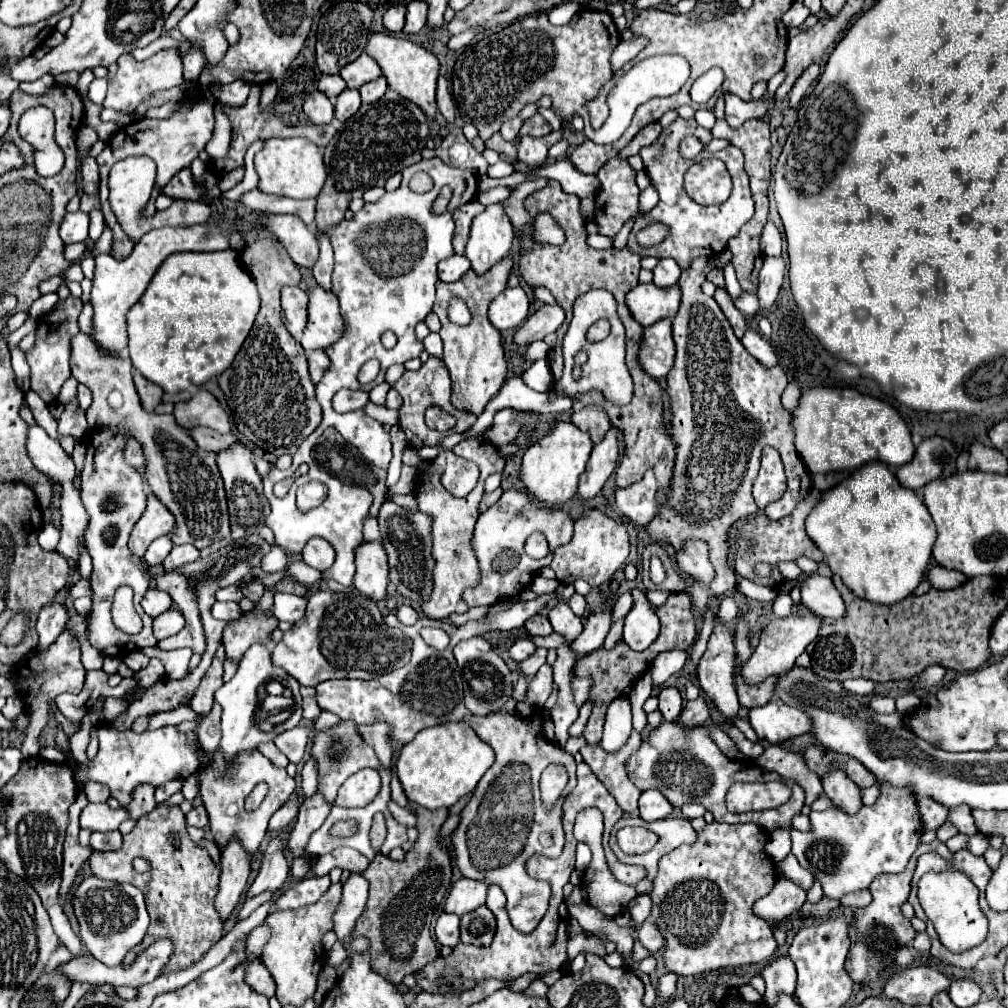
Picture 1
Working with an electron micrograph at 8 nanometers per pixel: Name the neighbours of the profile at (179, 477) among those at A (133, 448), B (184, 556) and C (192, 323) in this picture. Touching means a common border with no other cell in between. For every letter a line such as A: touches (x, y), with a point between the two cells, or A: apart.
A: touches (142, 450)
B: touches (188, 544)
C: touches (131, 362)

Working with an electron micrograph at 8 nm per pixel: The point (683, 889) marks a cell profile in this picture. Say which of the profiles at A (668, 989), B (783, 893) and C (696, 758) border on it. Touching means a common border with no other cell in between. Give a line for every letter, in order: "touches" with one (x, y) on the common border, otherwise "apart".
A: touches (676, 973)
B: touches (758, 899)
C: touches (744, 823)

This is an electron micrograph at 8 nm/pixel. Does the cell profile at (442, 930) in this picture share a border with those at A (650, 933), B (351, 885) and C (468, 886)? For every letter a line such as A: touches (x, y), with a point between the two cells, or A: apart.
A: apart
B: apart
C: touches (452, 913)

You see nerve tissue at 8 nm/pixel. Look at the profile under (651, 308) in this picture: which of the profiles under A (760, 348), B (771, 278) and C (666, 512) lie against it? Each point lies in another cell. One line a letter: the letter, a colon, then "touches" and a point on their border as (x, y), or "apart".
A: apart
B: apart
C: touches (679, 300)

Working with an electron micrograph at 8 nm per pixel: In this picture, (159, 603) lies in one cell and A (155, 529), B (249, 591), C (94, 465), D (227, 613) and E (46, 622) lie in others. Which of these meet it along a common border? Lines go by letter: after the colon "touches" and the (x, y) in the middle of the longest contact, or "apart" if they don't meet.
A: apart
B: apart
C: touches (141, 604)
D: apart
E: apart

